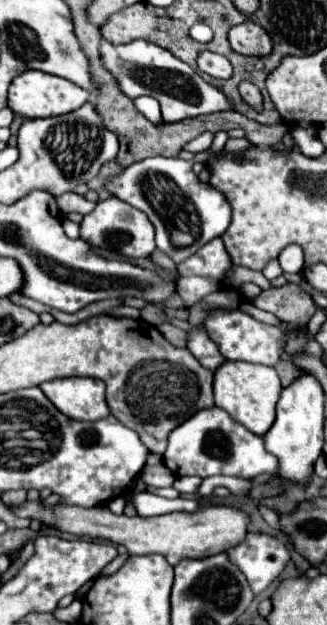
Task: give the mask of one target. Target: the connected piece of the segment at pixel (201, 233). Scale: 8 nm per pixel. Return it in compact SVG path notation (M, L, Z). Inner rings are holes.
M150 157L150 159L138 161L136 165L130 165L118 177L110 179L106 183L106 189L114 197L122 197L122 201L130 203L132 207L136 207L136 209L140 209L140 211L144 211L148 215L148 219L156 227L156 247L160 251L164 251L166 255L170 255L174 259L174 263L180 263L180 261L188 259L204 243L208 243L214 237L220 237L230 225L232 209L230 209L230 203L228 203L226 195L222 191L218 191L214 185L202 183L196 177L196 173L192 171L192 161L184 161L184 159L178 159L178 157L176 159Z

